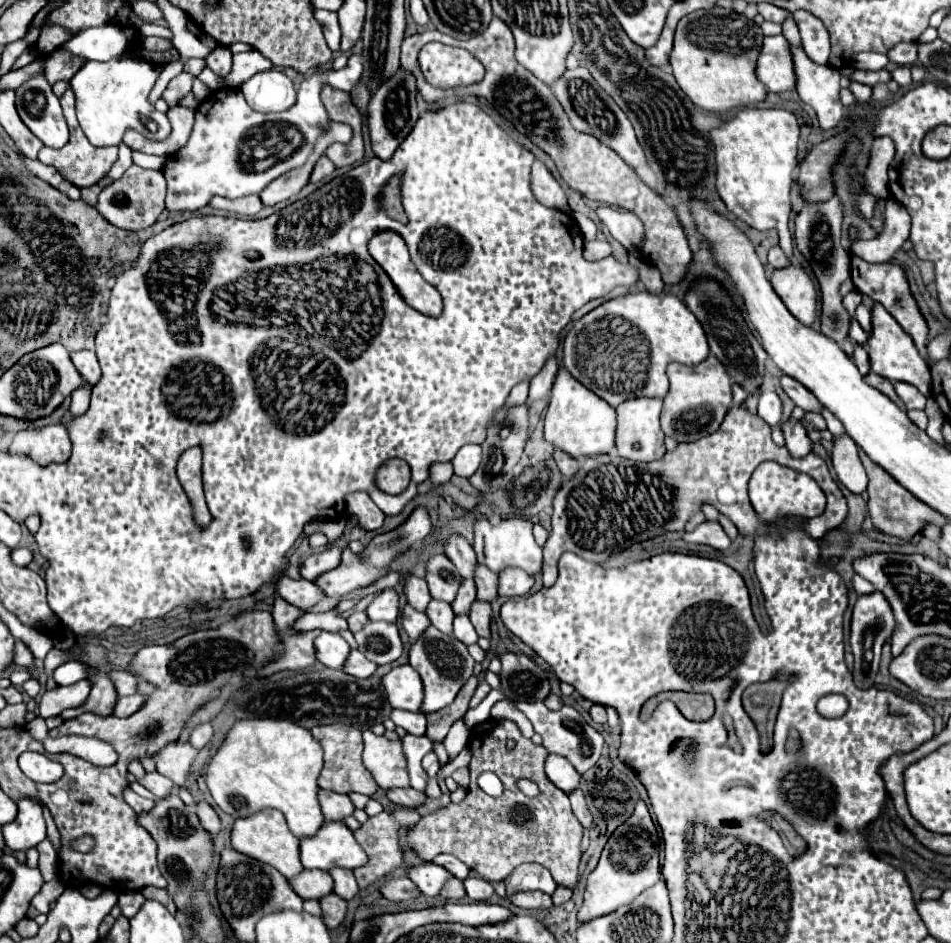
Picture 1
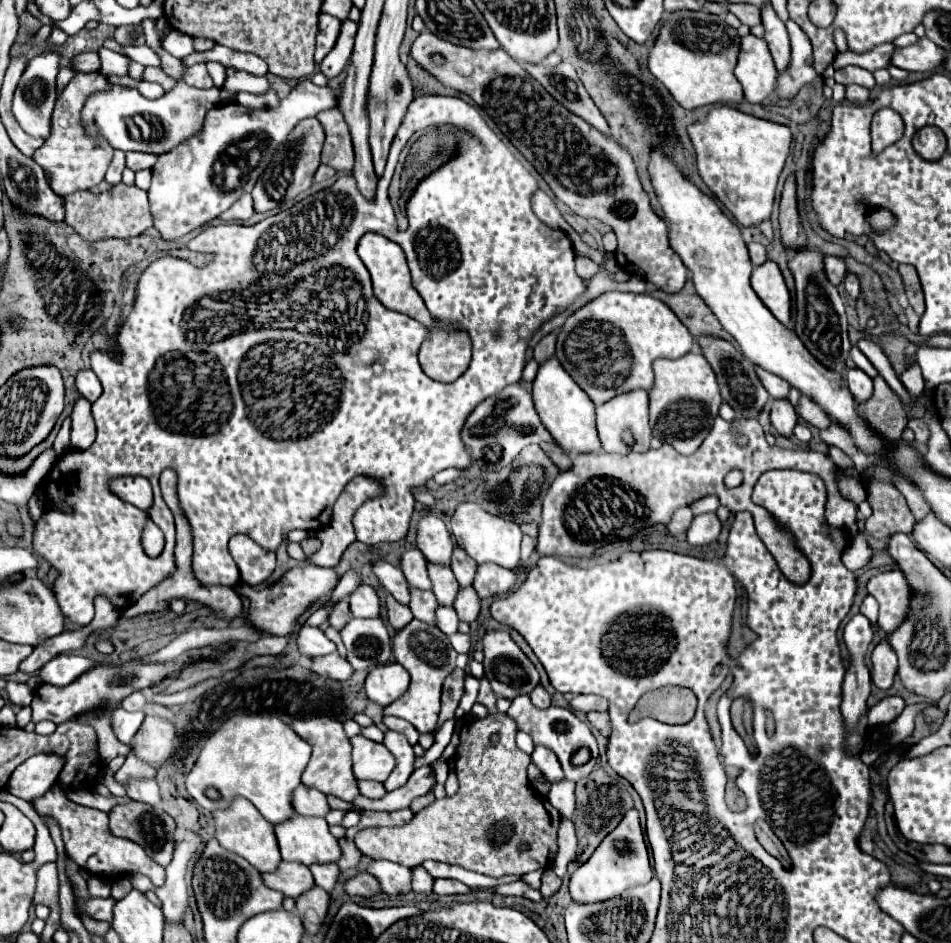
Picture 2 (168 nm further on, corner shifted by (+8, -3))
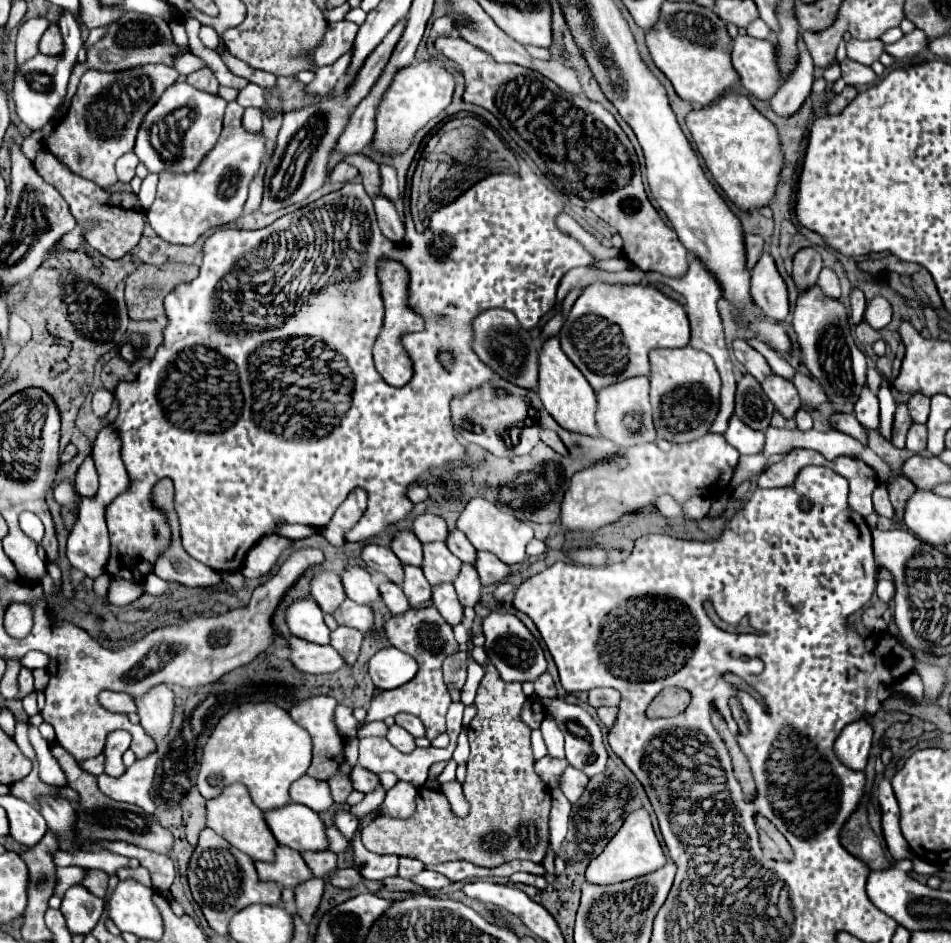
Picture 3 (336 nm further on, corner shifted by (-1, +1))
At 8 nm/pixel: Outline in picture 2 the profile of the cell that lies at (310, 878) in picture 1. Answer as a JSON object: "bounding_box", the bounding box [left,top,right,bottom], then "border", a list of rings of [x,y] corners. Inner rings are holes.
{"bounding_box":[261,862,315,898],"border":[[[281,862],[275,872],[261,874],[261,878],[263,878],[265,886],[269,886],[271,890],[277,890],[289,898],[295,898],[315,886],[315,880],[313,880],[309,868],[305,864],[297,864],[297,862]]]}

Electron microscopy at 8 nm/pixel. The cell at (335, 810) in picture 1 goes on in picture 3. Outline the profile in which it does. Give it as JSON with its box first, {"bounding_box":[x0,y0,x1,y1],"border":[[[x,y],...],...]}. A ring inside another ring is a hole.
{"bounding_box":[290,776,334,812],"border":[[[302,776],[290,786],[292,802],[304,804],[314,812],[326,812],[332,808],[334,800],[330,794],[330,786],[324,780],[316,780],[312,776]]]}

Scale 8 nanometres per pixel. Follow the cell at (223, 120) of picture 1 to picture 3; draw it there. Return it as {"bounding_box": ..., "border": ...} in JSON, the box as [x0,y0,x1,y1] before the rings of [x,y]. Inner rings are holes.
{"bounding_box":[146,102,266,244],"border":[[[230,102],[226,106],[226,114],[224,114],[224,128],[222,128],[222,134],[216,142],[216,146],[208,152],[208,156],[204,156],[204,160],[200,162],[200,166],[194,170],[194,172],[188,172],[188,174],[176,174],[176,172],[160,172],[160,182],[158,182],[158,194],[156,194],[156,200],[152,204],[152,208],[146,212],[146,220],[150,222],[150,226],[156,230],[156,234],[160,238],[164,238],[166,242],[170,244],[194,244],[208,228],[216,228],[216,226],[224,226],[228,222],[234,222],[240,214],[242,214],[242,206],[246,202],[246,196],[248,196],[248,182],[254,180],[256,172],[260,170],[262,166],[262,158],[266,154],[266,136],[264,132],[248,132],[244,126],[242,126],[242,106],[238,106],[236,102]],[[224,178],[236,178],[236,184],[234,184],[234,192],[222,192],[220,186],[222,186],[222,180]]]}

